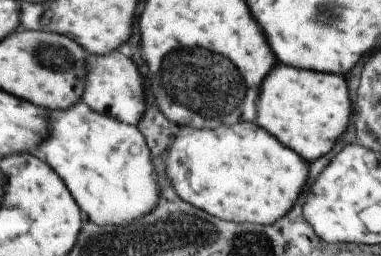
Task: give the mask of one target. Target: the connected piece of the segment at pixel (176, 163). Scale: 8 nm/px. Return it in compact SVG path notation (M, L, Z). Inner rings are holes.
M255 121L219 125L213 130L180 129L172 147L162 155L165 174L170 177L179 197L227 222L248 222L266 226L273 224L294 207L308 179L309 163L294 150L282 145L281 141L264 131Z

